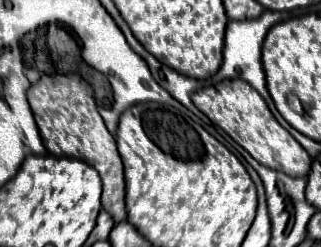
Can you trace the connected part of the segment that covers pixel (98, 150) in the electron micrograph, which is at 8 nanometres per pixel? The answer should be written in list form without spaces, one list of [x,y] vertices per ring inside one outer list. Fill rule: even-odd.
[[[78,73],[42,75],[40,79],[42,81],[28,89],[28,103],[46,151],[56,157],[74,157],[92,165],[102,179],[102,209],[108,211],[114,221],[126,221],[122,159],[116,151],[114,137],[96,109],[92,87]]]

